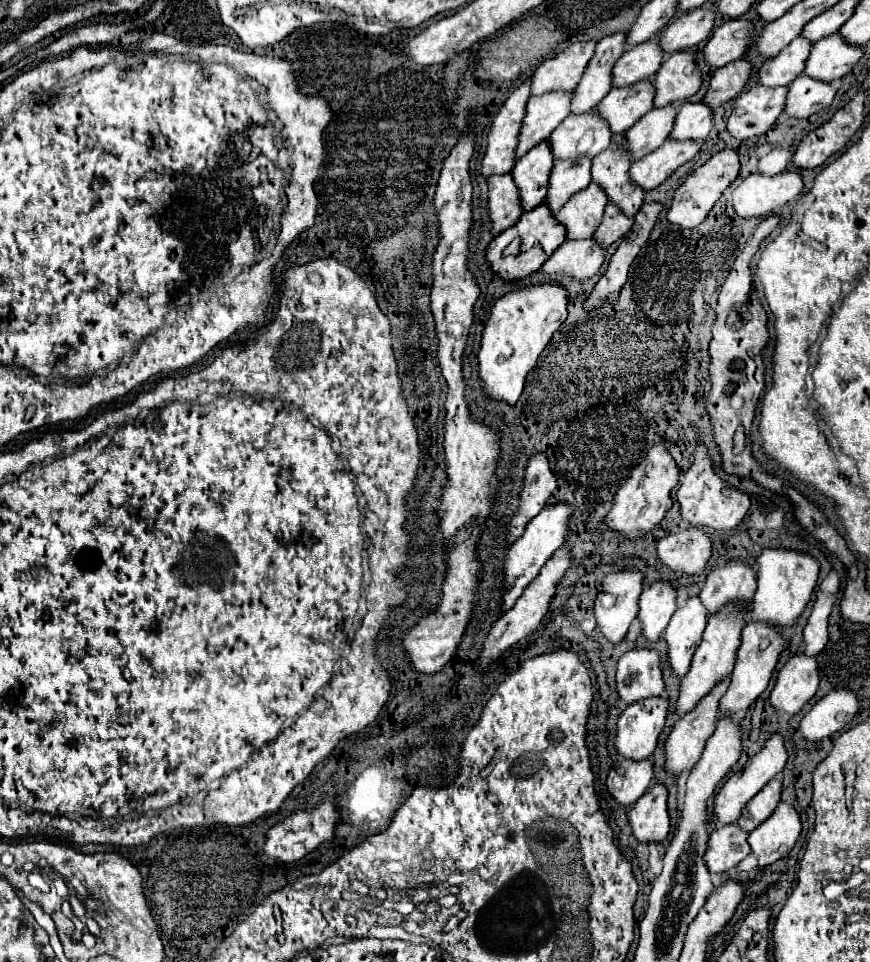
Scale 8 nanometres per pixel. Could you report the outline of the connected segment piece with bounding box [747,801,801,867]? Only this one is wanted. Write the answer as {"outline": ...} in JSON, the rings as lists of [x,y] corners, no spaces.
{"outline":[[[779,803],[763,825],[749,833],[751,851],[757,855],[759,865],[771,865],[773,861],[785,857],[797,843],[801,835],[799,813],[789,803]]]}

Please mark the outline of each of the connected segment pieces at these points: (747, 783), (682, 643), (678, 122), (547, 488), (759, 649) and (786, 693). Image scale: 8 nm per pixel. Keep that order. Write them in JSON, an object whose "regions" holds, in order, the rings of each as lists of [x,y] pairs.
{"regions":[[[[773,733],[773,735],[765,741],[763,749],[761,749],[753,759],[749,759],[749,763],[745,765],[745,769],[743,769],[741,773],[735,773],[733,777],[729,777],[727,783],[723,785],[723,789],[715,795],[715,811],[713,811],[713,813],[715,813],[715,819],[721,821],[721,823],[735,823],[735,821],[741,817],[741,811],[745,809],[745,805],[747,805],[773,777],[777,777],[777,775],[785,769],[787,759],[789,759],[789,755],[787,755],[787,747],[785,747],[783,735]]],[[[689,597],[685,605],[673,613],[663,637],[669,645],[667,655],[675,675],[683,677],[689,671],[691,657],[699,645],[699,637],[703,635],[707,619],[707,609],[703,609],[699,597]]],[[[683,103],[671,131],[673,139],[705,139],[713,129],[713,109],[703,103]]],[[[537,453],[529,459],[529,467],[525,469],[525,487],[521,491],[519,511],[509,523],[509,541],[515,541],[523,535],[527,523],[541,513],[547,505],[547,499],[555,491],[557,481],[551,473],[549,461],[545,453]]],[[[749,623],[741,635],[741,647],[737,649],[735,669],[731,673],[731,685],[721,697],[721,715],[737,715],[753,705],[753,701],[767,689],[773,669],[779,661],[779,655],[789,647],[789,639],[783,633],[775,633],[771,625]]],[[[797,653],[779,671],[777,685],[771,691],[769,701],[777,711],[793,715],[797,711],[801,711],[801,707],[817,693],[817,689],[819,689],[819,663],[817,663],[817,657],[807,657],[805,653]]]]}

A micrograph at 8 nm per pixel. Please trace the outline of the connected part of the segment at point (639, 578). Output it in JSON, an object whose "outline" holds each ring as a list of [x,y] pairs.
{"outline":[[[639,569],[613,571],[603,579],[603,591],[599,591],[595,599],[595,617],[601,633],[611,643],[619,643],[637,617],[643,585],[645,575]]]}

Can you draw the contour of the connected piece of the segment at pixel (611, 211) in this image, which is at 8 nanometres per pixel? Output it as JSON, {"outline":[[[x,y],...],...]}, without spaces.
{"outline":[[[607,203],[605,215],[603,215],[603,223],[599,225],[599,229],[595,231],[593,237],[597,239],[599,245],[609,247],[611,243],[615,243],[623,235],[627,235],[631,225],[633,225],[631,217],[623,217],[623,213],[619,213],[619,209],[615,209],[615,205]]]}

